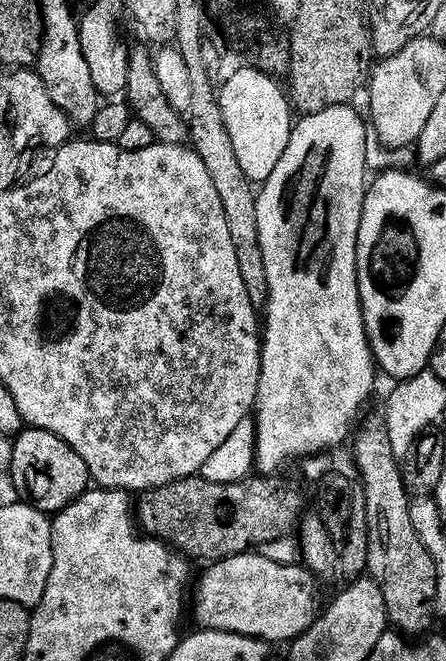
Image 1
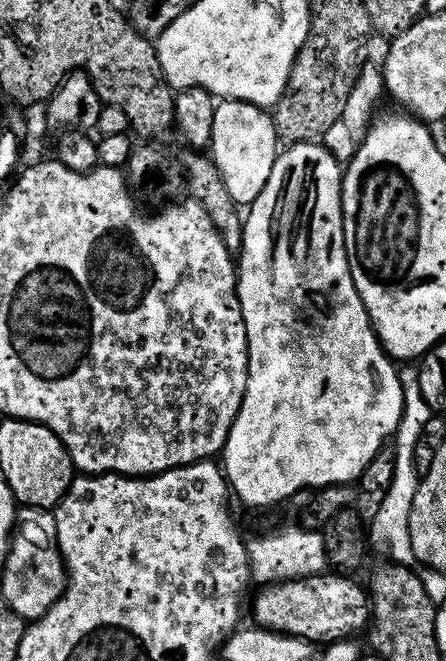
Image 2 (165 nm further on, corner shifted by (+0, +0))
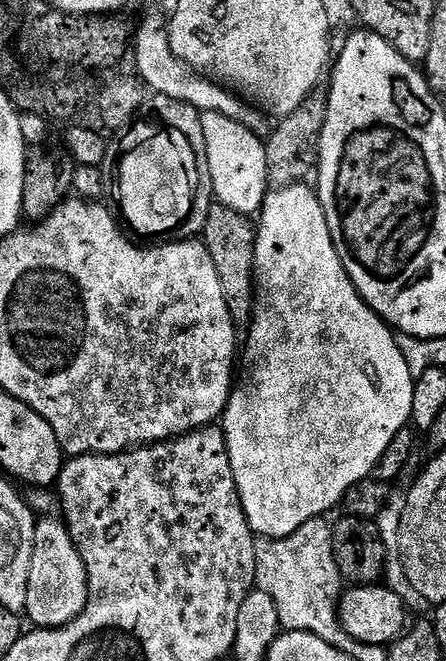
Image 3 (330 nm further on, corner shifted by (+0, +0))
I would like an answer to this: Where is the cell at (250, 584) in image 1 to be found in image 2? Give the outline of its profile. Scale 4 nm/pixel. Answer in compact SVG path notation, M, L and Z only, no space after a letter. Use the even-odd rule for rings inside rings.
M321 574L306 580L285 580L283 584L270 584L259 589L256 596L256 605L252 612L261 629L278 632L286 636L294 636L297 640L317 642L335 642L345 638L355 637L355 632L360 632L370 624L370 596L355 584L355 579L345 578L340 574Z

